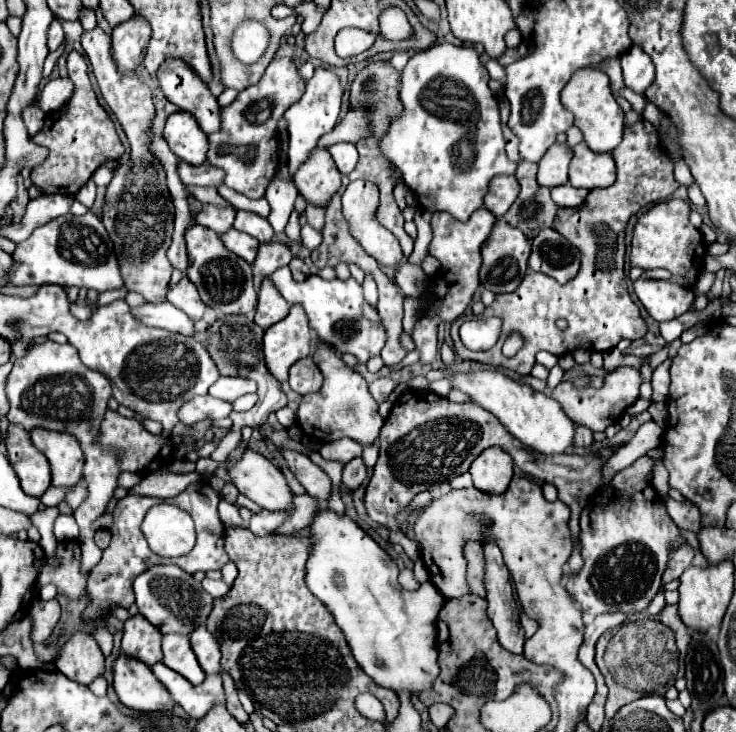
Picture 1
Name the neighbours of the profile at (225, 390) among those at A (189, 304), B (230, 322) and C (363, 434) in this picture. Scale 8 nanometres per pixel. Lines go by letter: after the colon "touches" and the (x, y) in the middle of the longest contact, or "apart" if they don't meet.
A: apart
B: touches (242, 377)
C: apart

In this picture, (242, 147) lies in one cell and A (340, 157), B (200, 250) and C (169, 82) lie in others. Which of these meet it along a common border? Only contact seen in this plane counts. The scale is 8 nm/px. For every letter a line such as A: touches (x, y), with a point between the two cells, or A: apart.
A: apart
B: apart
C: touches (220, 123)

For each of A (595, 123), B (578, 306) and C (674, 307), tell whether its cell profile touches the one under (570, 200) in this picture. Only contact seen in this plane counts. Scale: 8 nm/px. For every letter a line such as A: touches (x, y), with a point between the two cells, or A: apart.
A: apart
B: touches (578, 205)
C: apart

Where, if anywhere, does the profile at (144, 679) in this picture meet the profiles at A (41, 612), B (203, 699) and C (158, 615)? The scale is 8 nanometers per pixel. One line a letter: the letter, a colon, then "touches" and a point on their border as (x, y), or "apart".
A: apart
B: touches (163, 684)
C: apart

